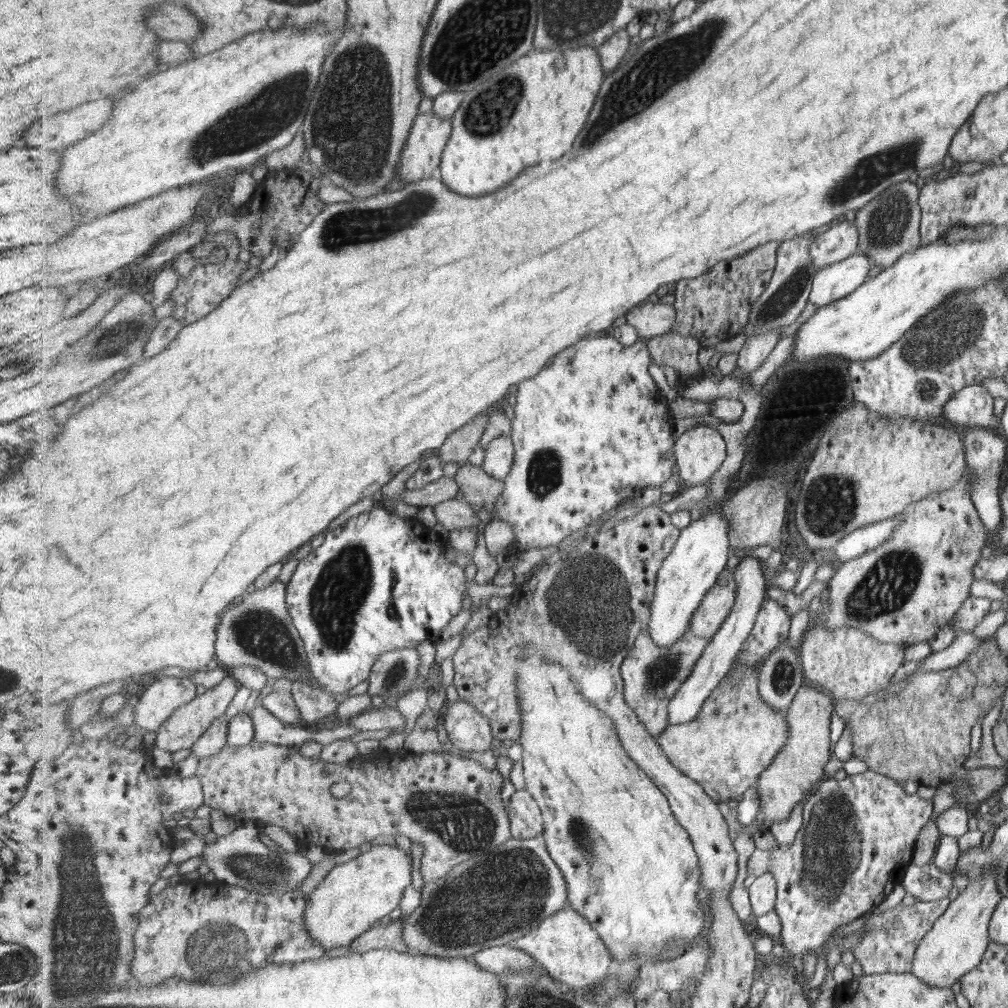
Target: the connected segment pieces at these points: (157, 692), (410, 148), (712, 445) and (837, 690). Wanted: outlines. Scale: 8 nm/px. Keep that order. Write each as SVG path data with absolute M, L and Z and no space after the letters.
M158 678L146 688L134 707L135 726L140 731L158 732L177 708L190 704L196 696L197 686L190 679Z
M433 110L418 114L401 154L396 180L411 183L433 176L433 172L441 166L452 135L453 121L453 118L443 118Z
M703 422L696 424L692 429L685 431L675 445L675 458L677 459L678 474L684 481L684 487L706 485L711 477L723 466L728 455L727 444L721 436L721 432L710 428Z
M810 615L811 624L807 626L802 645L797 647L802 660L806 682L828 692L837 702L851 700L857 702L881 692L895 670L904 662L904 646L884 643L869 635L867 631L855 627L829 629L824 615Z

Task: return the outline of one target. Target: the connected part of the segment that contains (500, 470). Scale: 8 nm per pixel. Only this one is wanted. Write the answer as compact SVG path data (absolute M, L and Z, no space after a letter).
M503 434L498 439L485 445L485 456L482 467L487 474L505 481L513 468L515 447L512 435Z

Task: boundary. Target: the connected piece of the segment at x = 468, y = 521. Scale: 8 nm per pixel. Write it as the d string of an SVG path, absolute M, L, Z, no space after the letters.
M465 498L448 500L433 509L439 522L449 532L464 530L465 528L479 528L481 526L479 514Z

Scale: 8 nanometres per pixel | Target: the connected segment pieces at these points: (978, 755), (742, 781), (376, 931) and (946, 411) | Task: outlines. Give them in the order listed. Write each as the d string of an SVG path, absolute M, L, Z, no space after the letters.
M999 700L999 708L995 708L995 712L991 712L991 716L987 716L987 720L983 720L983 724L980 725L981 746L978 752L971 753L971 760L967 760L967 764L963 764L962 768L1001 768L1001 766L1007 765L1007 763L996 754L991 738L991 729L992 726L995 726L1000 714L1001 702L1002 700Z
M739 659L734 661L732 669L705 701L698 719L686 724L668 726L664 734L657 738L671 763L687 777L697 781L716 803L727 803L729 800L739 802L747 791L758 785L762 773L771 767L775 757L784 750L790 740L787 714L773 709L759 692L759 669L737 662Z
M402 919L391 922L386 927L375 926L370 931L349 944L349 952L362 953L377 949L394 948L396 951L408 951L403 940Z
M967 385L943 405L943 416L962 426L993 427L997 419L993 415L992 402L992 396L983 385Z

